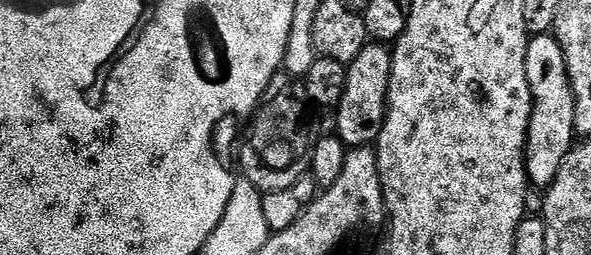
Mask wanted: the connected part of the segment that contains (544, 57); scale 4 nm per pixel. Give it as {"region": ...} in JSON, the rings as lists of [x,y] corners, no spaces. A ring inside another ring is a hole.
{"region":[[[537,34],[527,46],[527,74],[533,91],[533,117],[525,149],[525,171],[534,189],[547,190],[575,147],[575,98],[570,87],[563,50],[553,34]]]}

